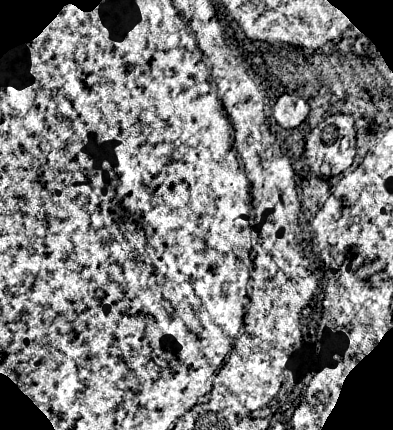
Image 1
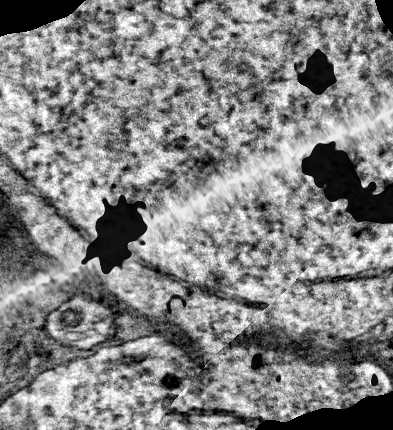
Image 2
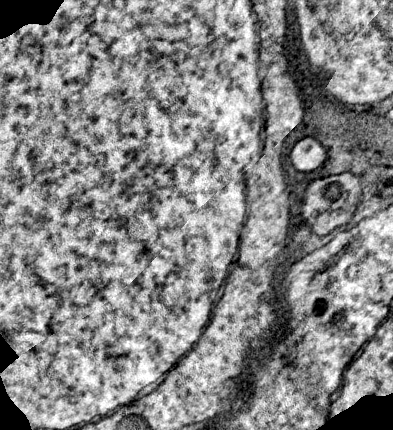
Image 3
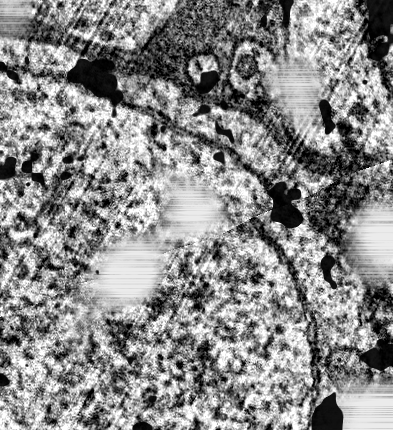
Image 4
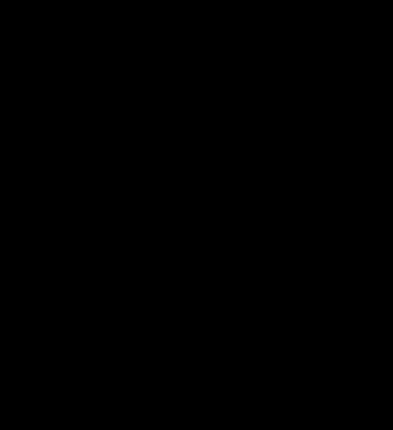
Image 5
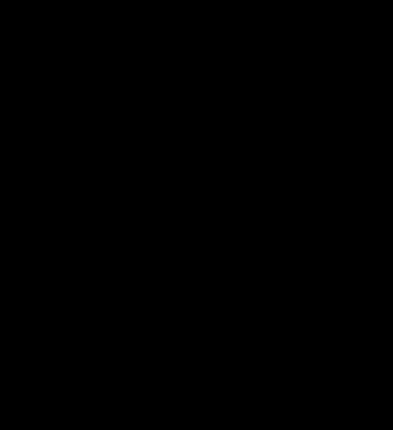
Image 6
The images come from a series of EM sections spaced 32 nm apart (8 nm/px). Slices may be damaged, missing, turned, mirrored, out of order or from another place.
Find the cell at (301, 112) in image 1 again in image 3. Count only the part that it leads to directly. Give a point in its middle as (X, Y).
(307, 155)

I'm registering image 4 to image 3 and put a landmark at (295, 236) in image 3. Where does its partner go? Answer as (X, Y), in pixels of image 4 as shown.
(270, 117)

